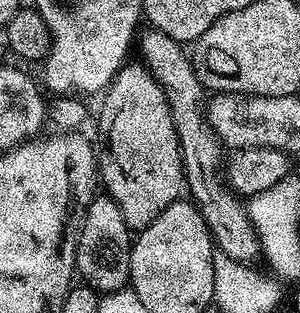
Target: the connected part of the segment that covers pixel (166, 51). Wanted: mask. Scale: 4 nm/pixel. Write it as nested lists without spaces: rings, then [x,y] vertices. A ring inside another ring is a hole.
[[[157,29],[149,32],[141,40],[141,56],[148,70],[166,91],[174,130],[182,150],[184,181],[188,195],[198,206],[206,226],[210,228],[216,249],[234,261],[254,263],[253,260],[259,258],[262,251],[248,207],[233,190],[226,188],[222,179],[218,180],[225,162],[225,150],[206,116],[206,106],[209,102],[206,86],[196,74],[194,61],[188,53],[186,56],[183,52],[182,43],[165,36]]]

